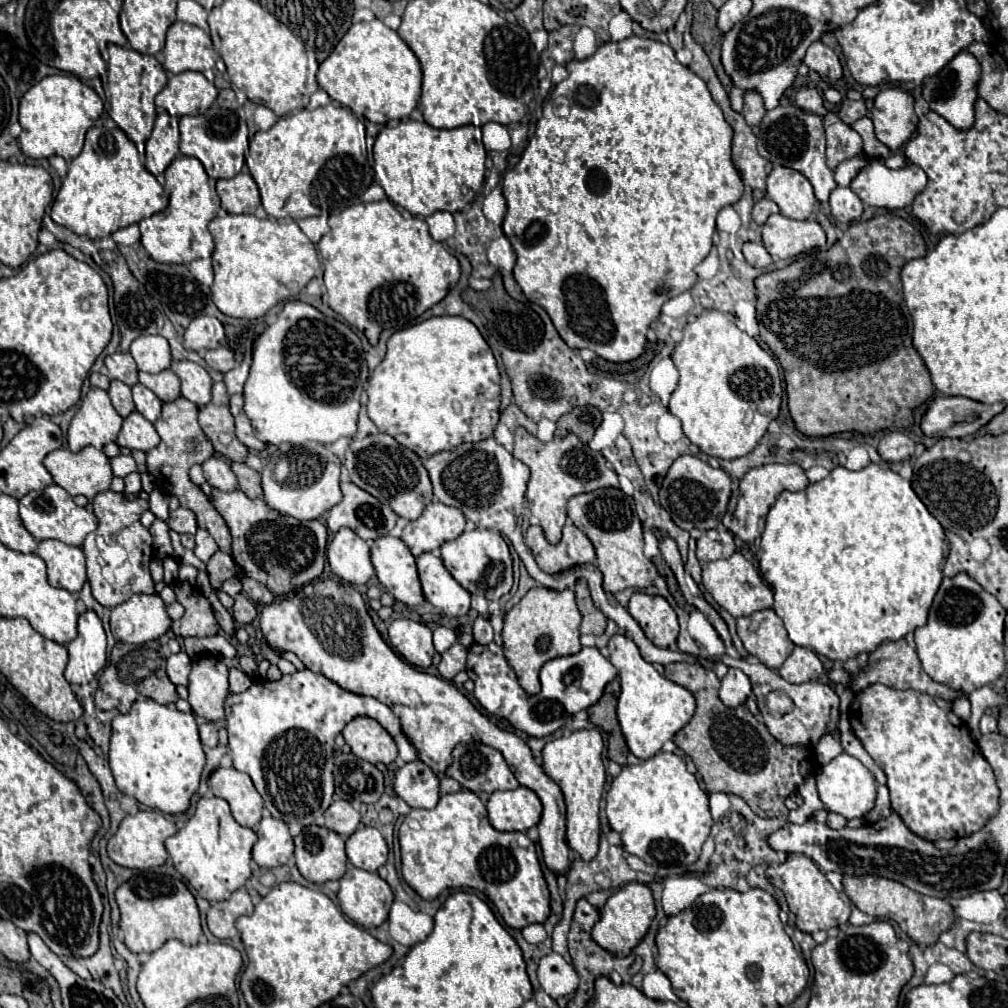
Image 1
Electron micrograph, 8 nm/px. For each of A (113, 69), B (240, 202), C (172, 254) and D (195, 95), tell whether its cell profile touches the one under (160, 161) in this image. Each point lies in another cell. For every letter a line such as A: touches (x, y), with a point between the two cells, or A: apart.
A: touches (149, 136)
B: apart
C: touches (170, 163)
D: touches (169, 114)

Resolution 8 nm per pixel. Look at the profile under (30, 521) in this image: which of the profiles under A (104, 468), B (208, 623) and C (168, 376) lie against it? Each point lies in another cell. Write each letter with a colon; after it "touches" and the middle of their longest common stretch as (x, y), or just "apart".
A: touches (63, 488)
B: apart
C: apart

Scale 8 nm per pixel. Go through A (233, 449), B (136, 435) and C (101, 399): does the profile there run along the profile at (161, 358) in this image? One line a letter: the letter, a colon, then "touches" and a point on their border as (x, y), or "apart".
A: apart
B: apart
C: apart

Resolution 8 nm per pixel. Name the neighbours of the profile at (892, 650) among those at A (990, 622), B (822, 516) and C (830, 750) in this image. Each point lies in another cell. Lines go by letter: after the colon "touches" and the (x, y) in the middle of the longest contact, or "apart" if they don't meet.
A: touches (936, 680)
B: touches (886, 641)
C: apart

